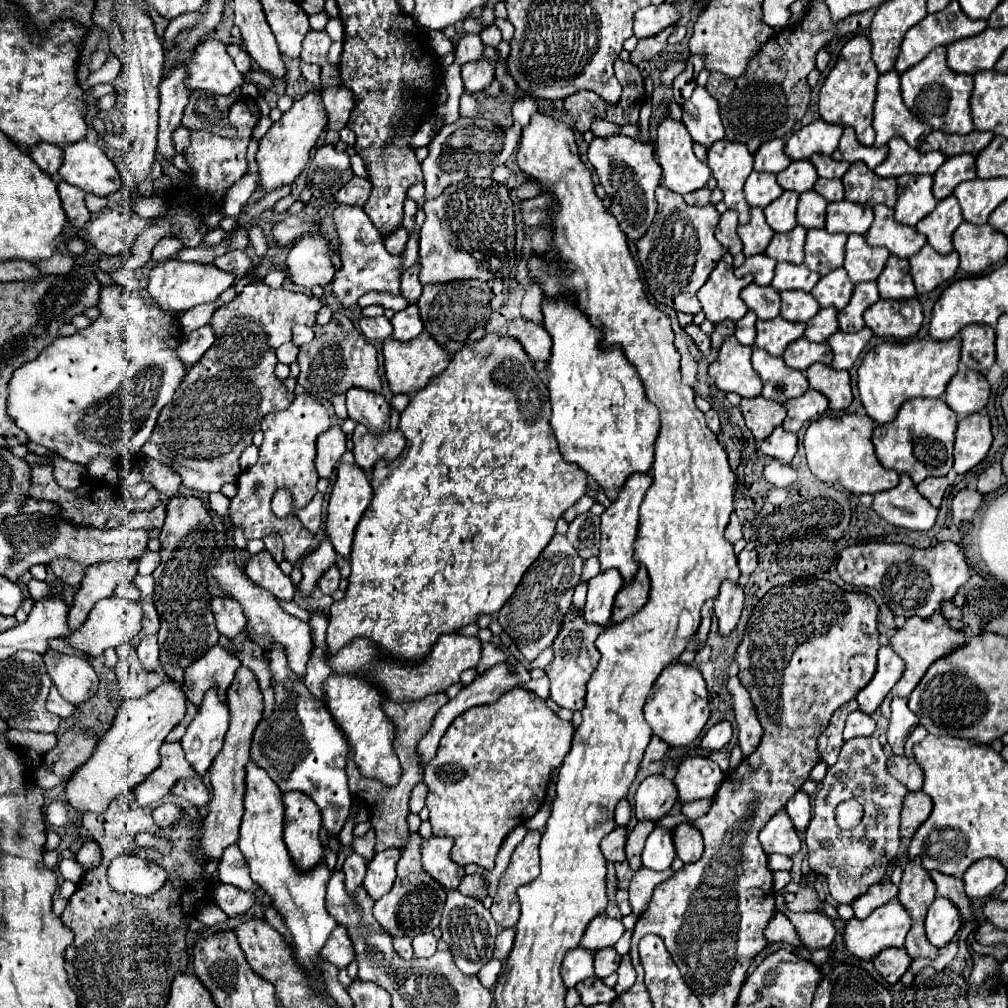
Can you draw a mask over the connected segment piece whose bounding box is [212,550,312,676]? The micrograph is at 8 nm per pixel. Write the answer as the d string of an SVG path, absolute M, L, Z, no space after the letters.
M230 550L220 556L220 560L218 560L216 568L212 570L212 574L216 576L216 580L218 580L220 586L224 588L226 596L232 596L232 598L240 600L240 604L242 604L242 608L244 608L244 616L248 618L250 638L252 638L256 644L260 644L264 650L268 650L270 642L282 644L282 646L286 648L288 666L290 666L298 676L304 676L304 668L306 668L306 662L308 662L308 656L310 656L310 650L312 650L310 626L308 626L306 622L302 622L302 620L286 614L286 612L278 606L276 598L274 598L268 590L252 584L252 580L248 580L248 576L236 568L234 556L232 556Z

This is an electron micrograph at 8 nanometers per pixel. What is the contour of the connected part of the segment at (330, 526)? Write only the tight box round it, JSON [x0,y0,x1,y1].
[326,464,372,558]

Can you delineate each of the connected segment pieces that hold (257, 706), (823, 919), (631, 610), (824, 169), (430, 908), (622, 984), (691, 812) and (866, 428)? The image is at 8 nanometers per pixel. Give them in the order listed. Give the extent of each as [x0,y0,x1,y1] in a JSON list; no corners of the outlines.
[[200,666,262,860],[790,912,836,950],[612,568,650,622],[810,154,850,180],[374,832,446,938],[614,956,636,995],[682,800,712,822],[804,414,900,494]]

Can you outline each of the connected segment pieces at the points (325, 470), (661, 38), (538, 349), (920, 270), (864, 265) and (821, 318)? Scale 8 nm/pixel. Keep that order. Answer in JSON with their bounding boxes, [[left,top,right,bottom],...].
[[316,426,346,478],[630,26,676,64],[508,320,552,362],[910,246,958,294],[844,234,890,284],[804,308,838,342]]

